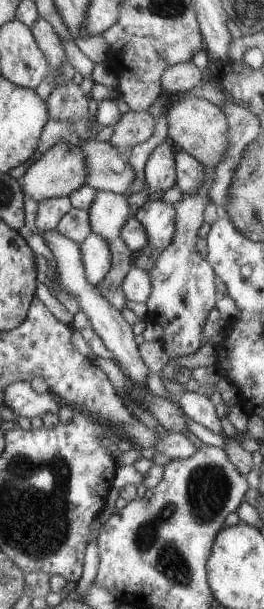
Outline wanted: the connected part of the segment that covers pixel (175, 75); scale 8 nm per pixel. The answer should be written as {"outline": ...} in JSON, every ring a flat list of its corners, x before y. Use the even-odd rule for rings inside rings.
{"outline":[[190,61,169,66,163,72,162,85,164,91,171,95,182,95,191,92,208,78,206,71,199,69]]}

